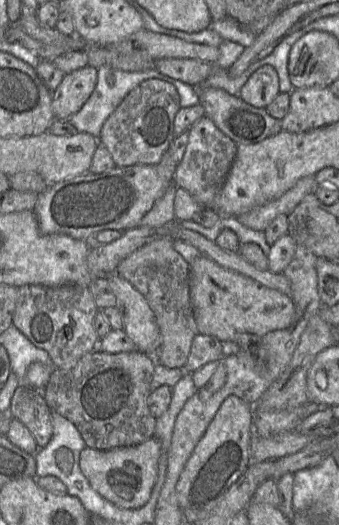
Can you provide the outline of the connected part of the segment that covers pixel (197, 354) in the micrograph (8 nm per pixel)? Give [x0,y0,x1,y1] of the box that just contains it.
[184,333,225,373]

